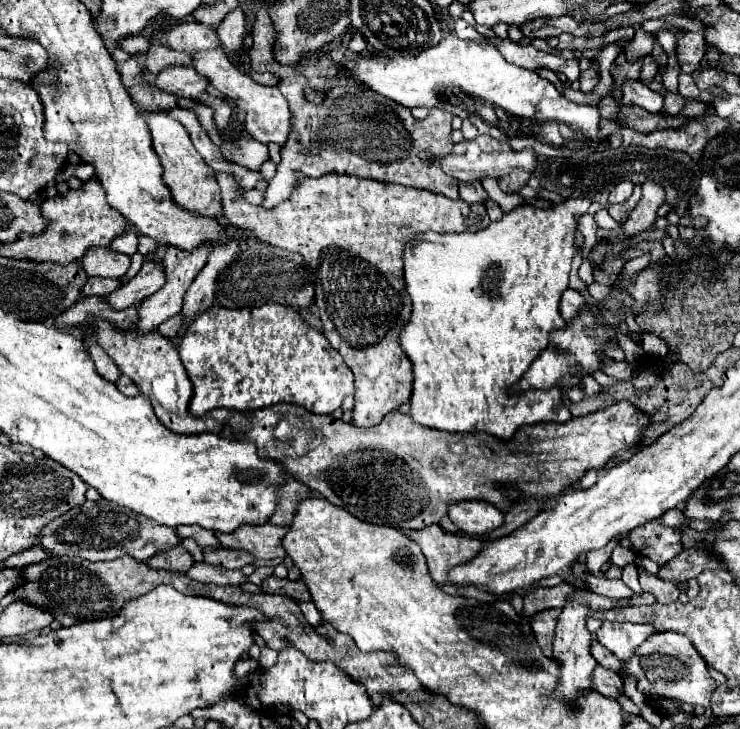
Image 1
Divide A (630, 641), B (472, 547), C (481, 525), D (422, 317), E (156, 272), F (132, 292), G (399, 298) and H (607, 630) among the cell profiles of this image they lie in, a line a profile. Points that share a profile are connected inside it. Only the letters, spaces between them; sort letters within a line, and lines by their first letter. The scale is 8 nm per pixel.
A H
B
C
D
E F
G

